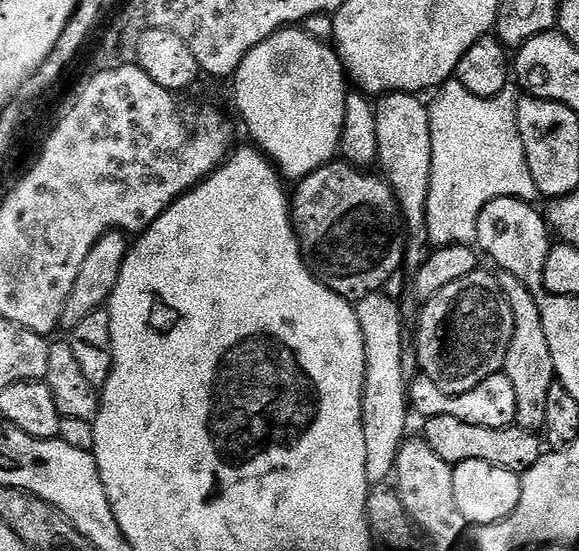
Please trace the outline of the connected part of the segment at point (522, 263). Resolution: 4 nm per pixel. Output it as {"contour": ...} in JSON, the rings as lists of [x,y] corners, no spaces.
{"contour":[[[495,198],[482,208],[478,216],[476,242],[485,255],[489,254],[500,270],[510,272],[510,276],[518,276],[526,288],[533,292],[544,290],[544,269],[550,249],[550,227],[545,215],[536,211],[537,207],[520,198]]]}

